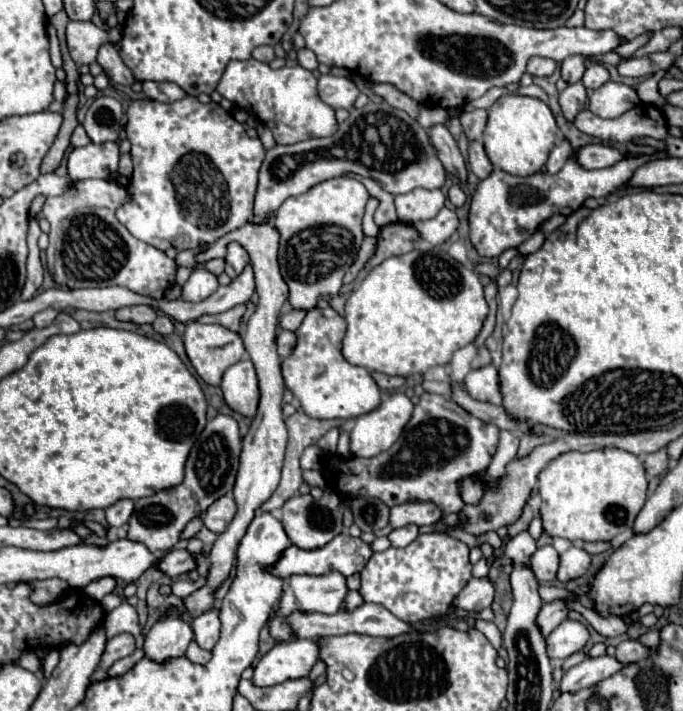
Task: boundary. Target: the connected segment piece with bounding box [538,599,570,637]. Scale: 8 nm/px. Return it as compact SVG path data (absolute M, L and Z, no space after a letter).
M556 599L552 603L546 603L540 611L540 629L544 631L544 637L548 637L566 617L568 617L568 607L566 607L566 599Z

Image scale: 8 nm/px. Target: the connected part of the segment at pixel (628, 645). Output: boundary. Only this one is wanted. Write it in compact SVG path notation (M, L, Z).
M622 641L622 643L618 643L616 645L616 659L620 661L620 663L634 663L634 661L640 661L640 659L644 659L648 655L648 647L644 647L642 643L638 643L638 641Z

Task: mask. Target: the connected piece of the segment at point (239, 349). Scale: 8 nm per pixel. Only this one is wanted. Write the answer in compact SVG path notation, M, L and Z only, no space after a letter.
M190 321L186 325L186 331L182 335L184 339L184 347L188 353L188 359L192 361L194 369L198 371L198 375L208 383L208 385L220 385L220 379L224 375L224 371L232 365L238 363L242 359L242 355L246 353L244 343L240 333L234 333L222 325L202 325L198 321Z

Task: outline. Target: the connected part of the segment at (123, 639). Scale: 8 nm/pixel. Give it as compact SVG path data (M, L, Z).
M120 633L112 639L108 639L108 645L102 653L102 659L98 663L98 667L94 669L94 673L90 675L90 681L102 681L108 677L108 669L112 667L114 661L122 659L122 657L128 657L132 651L134 651L134 637L130 633Z

